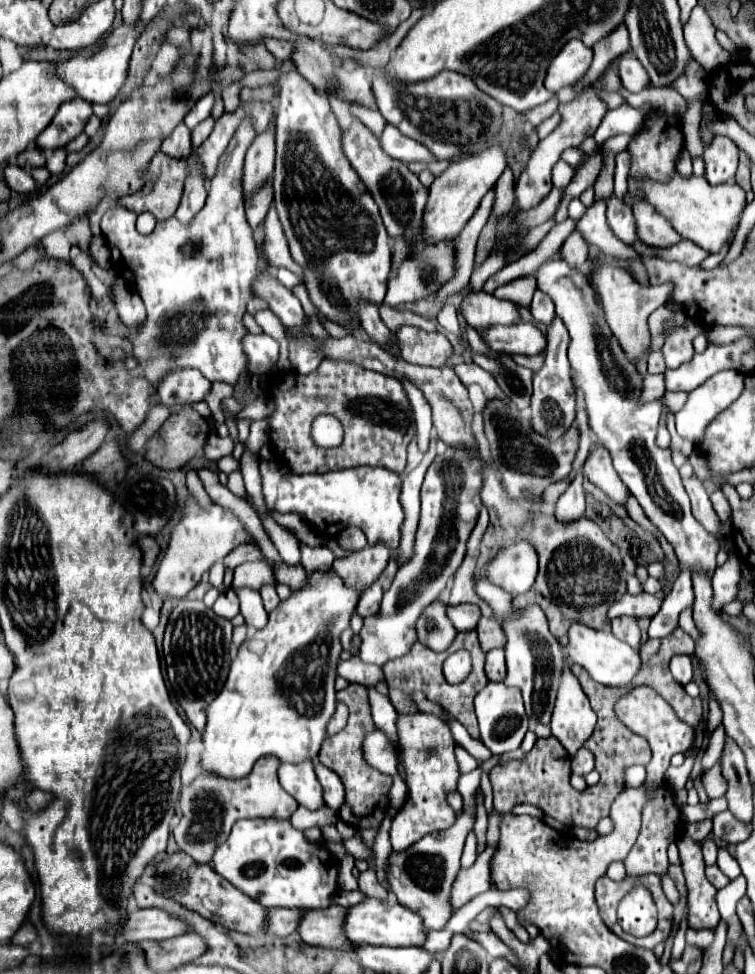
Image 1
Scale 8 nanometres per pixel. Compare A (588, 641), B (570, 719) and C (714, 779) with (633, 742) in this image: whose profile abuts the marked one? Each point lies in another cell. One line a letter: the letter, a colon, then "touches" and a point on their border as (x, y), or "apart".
A: touches (595, 680)
B: touches (588, 701)
C: apart

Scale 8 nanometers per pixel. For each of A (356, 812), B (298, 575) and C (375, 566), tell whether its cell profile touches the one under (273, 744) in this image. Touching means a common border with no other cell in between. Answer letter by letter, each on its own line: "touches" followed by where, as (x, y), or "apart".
A: touches (320, 746)
B: touches (304, 586)
C: touches (343, 581)

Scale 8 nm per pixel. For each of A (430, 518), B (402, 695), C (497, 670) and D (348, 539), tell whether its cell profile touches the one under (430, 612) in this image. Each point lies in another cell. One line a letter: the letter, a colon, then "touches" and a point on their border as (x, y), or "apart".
A: touches (420, 616)
B: touches (436, 650)
C: apart
D: apart

